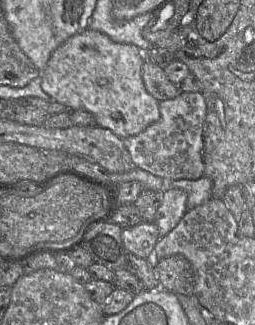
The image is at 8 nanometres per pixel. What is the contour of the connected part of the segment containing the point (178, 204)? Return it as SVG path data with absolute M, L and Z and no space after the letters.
M169 188L164 192L163 201L154 220L159 229L160 238L178 225L187 212L186 203L187 194L185 191L178 188Z

